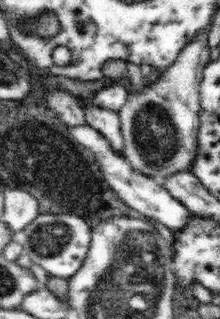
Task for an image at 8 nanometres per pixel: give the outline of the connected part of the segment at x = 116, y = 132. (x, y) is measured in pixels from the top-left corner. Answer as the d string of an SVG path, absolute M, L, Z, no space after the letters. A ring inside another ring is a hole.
M87 106L84 108L85 120L93 129L105 137L113 152L122 153L124 147L123 134L121 133L121 120L118 112L102 107Z

